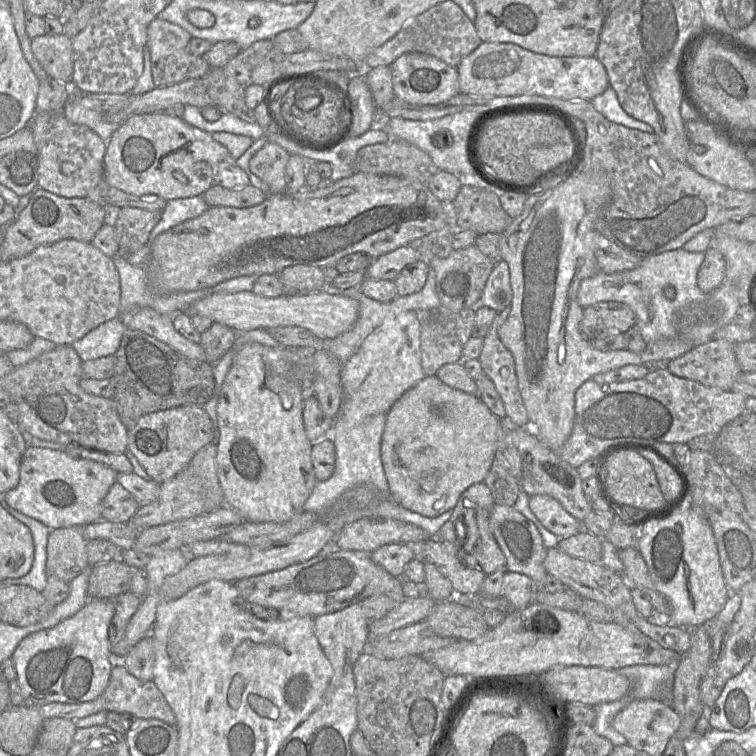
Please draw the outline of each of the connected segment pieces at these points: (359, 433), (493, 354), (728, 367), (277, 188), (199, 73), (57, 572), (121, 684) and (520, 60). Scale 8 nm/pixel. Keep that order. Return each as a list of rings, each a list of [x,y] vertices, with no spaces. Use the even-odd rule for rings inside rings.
[[[339,412],[328,436],[333,441],[336,449],[335,471],[328,480],[318,481],[304,505],[304,510],[325,513],[339,496],[349,488],[362,483],[372,484],[377,489],[377,499],[371,505],[344,517],[326,520],[326,524],[336,534],[346,524],[362,518],[391,518],[417,525],[424,529],[429,537],[437,537],[439,529],[450,519],[453,510],[449,509],[438,517],[430,518],[410,511],[398,505],[390,498],[389,485],[385,476],[381,456],[381,441],[385,423],[386,414],[383,413],[371,415],[360,423],[348,423],[346,418],[340,415]]]
[[[511,306],[506,307],[495,317],[484,337],[478,360],[503,401],[507,422],[512,427],[526,428],[530,426],[530,420],[518,387],[514,357],[498,335],[498,328],[505,322],[510,311]]]
[[[712,339],[671,360],[666,367],[680,378],[694,380],[723,391],[732,391],[733,384],[741,372],[734,344],[736,343],[724,339]]]
[[[269,140],[249,161],[251,171],[267,186],[268,194],[287,192],[286,165],[290,153]]]
[[[156,17],[149,24],[147,45],[150,49],[152,75],[156,88],[204,77],[211,70],[203,56],[196,56],[189,52],[188,43],[191,39],[192,36],[188,31],[167,20]]]
[[[81,527],[51,530],[47,543],[46,573],[70,583],[90,567],[87,556],[88,541]]]
[[[114,656],[116,665],[112,669],[109,683],[97,699],[78,704],[55,702],[42,705],[37,707],[42,717],[45,720],[51,718],[74,720],[105,711],[129,713],[139,719],[158,719],[175,727],[176,716],[153,680],[143,681],[130,674],[120,662],[123,659]]]
[[[482,42],[456,67],[461,93],[500,97],[534,94],[561,100],[589,100],[609,86],[603,64],[594,56],[557,57],[531,52],[513,43]]]

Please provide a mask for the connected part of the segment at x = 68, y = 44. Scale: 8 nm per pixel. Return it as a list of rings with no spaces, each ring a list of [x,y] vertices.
[[[45,34],[31,40],[31,49],[50,77],[72,87],[73,39],[66,34]]]

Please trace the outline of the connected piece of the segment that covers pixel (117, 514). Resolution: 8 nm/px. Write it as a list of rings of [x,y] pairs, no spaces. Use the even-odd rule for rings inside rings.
[[[119,483],[111,486],[102,502],[101,517],[112,523],[129,521],[140,509],[141,504]]]

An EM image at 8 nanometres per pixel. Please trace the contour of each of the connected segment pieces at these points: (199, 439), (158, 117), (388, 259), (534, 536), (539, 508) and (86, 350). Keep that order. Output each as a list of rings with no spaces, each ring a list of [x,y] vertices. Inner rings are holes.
[[[185,405],[142,416],[129,431],[128,450],[152,480],[162,484],[175,477],[215,438],[215,427],[203,406]]]
[[[166,112],[135,115],[125,121],[120,126],[120,128],[114,132],[112,137],[107,142],[106,155],[104,158],[105,181],[112,187],[122,190],[128,194],[137,196],[156,195],[165,199],[166,201],[180,198],[189,198],[197,195],[204,195],[204,193],[214,185],[214,175],[216,173],[217,167],[222,161],[225,160],[231,160],[228,149],[221,143],[217,142],[212,137],[212,134],[188,124],[183,118],[169,115]]]
[[[410,246],[399,247],[373,259],[366,269],[366,278],[374,280],[394,280],[409,264],[421,259],[417,249]]]
[[[495,503],[490,515],[490,528],[506,558],[506,570],[530,577],[537,584],[538,590],[544,590],[548,573],[543,561],[547,548],[537,527],[514,507]]]
[[[544,494],[532,495],[529,507],[541,524],[560,540],[582,531],[583,523],[570,515],[559,501]]]
[[[117,316],[100,324],[71,346],[83,362],[114,355],[125,330],[125,325]]]

